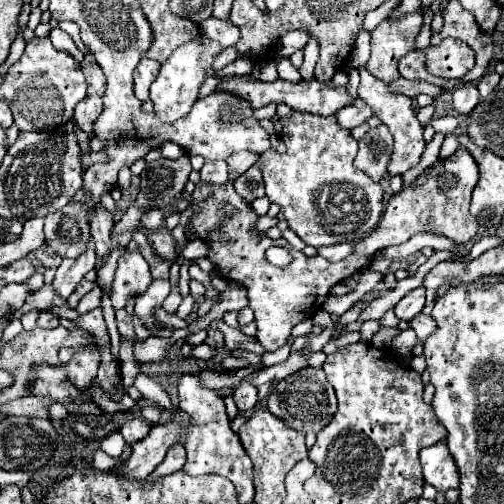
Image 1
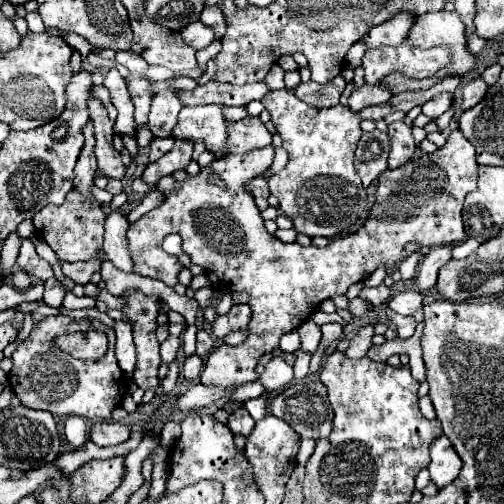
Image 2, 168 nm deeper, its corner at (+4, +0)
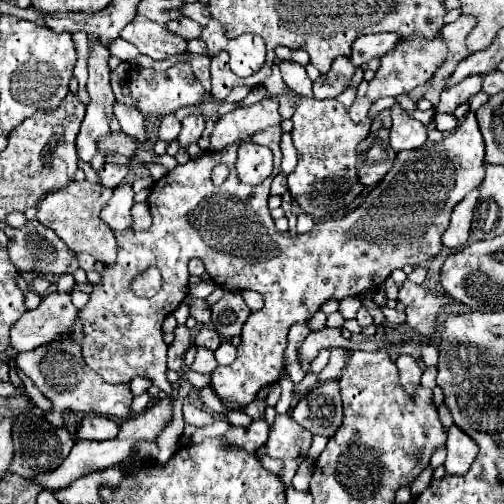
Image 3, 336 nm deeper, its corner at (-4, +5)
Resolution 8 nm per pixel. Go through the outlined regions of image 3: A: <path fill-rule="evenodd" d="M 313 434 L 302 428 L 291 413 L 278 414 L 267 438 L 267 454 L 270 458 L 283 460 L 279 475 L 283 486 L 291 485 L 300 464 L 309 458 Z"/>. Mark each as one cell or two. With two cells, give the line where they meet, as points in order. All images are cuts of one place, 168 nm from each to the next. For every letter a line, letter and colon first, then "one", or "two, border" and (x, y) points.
A: one

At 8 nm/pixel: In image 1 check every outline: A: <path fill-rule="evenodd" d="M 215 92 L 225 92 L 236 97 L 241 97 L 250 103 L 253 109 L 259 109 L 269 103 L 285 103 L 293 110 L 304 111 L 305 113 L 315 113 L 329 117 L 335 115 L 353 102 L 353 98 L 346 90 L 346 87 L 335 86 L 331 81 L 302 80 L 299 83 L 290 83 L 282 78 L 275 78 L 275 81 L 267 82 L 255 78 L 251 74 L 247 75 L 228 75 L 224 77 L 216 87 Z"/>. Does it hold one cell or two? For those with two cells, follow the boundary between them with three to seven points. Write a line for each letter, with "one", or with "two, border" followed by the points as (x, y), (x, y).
A: one

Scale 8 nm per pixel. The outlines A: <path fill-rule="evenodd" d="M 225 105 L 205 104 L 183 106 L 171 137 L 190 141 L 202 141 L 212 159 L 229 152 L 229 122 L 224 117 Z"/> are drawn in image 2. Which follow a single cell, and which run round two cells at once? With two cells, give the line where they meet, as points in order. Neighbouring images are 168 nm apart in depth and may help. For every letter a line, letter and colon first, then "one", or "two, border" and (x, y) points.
A: one

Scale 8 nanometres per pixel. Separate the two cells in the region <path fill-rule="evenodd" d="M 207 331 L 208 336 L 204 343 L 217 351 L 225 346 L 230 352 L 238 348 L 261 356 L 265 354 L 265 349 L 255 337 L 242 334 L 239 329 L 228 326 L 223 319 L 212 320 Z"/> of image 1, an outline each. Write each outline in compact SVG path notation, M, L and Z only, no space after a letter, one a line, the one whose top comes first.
M223 319L212 320L209 327L218 329L224 334L225 347L227 347L230 352L238 348L247 352L257 353L261 356L265 354L265 349L262 348L261 343L258 342L255 337L242 334L239 329L228 326Z
M207 328L208 336L205 339L204 343L206 345L213 347L215 350L220 350L225 346L225 337L224 334L221 333L218 329Z

